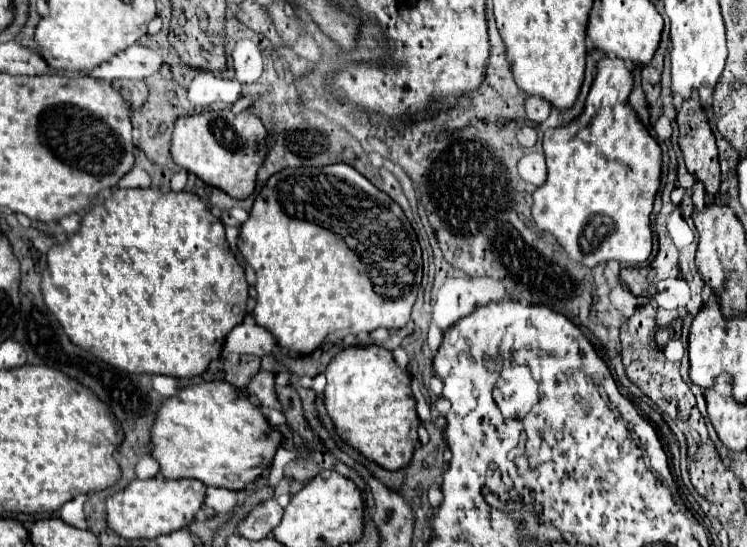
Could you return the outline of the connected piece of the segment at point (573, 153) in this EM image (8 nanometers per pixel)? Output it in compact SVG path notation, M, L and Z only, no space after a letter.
M603 57L597 65L597 75L587 95L583 113L563 127L547 129L543 137L549 175L547 181L533 193L533 219L539 229L549 231L559 239L571 259L587 267L595 267L611 259L643 263L651 255L653 233L649 215L661 185L661 149L641 119L637 121L639 115L629 107L629 103L623 103L627 101L631 87L633 75L625 67L625 61L617 57Z

